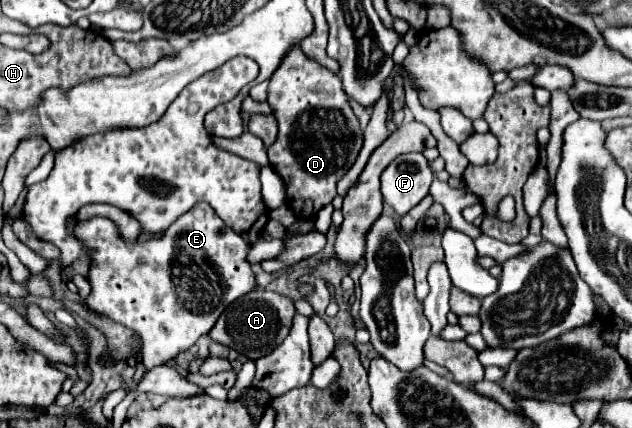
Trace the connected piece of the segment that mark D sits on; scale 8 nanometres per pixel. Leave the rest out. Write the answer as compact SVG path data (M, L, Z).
M300 45L296 49L288 49L288 57L280 63L280 69L270 77L268 87L268 103L272 107L272 115L278 121L278 137L268 147L268 159L272 169L282 177L286 187L286 203L296 215L296 219L310 221L322 207L330 205L336 197L336 183L344 177L344 173L356 161L362 149L362 129L360 123L348 103L348 95L342 89L342 81L330 69L316 65L310 57L304 57Z

